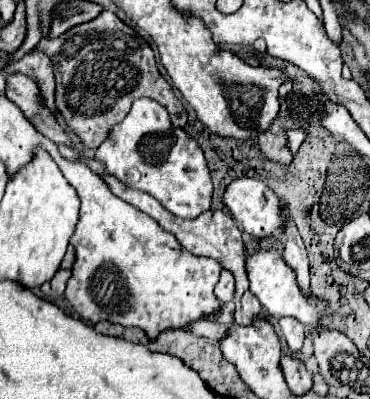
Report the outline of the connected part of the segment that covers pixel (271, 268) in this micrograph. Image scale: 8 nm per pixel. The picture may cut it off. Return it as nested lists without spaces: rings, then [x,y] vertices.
[[[256,251],[252,255],[246,257],[246,271],[248,271],[248,279],[250,279],[250,291],[258,297],[258,301],[262,303],[262,307],[276,319],[280,317],[294,317],[300,323],[304,323],[308,329],[316,327],[320,323],[330,323],[330,315],[328,315],[328,305],[322,303],[322,299],[310,297],[306,299],[306,295],[300,293],[300,287],[296,283],[296,275],[292,271],[292,267],[288,267],[282,259],[280,253],[276,251]]]

